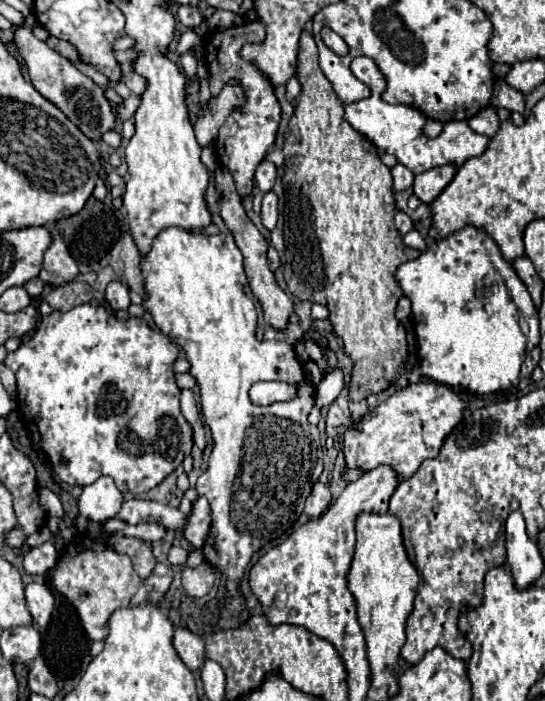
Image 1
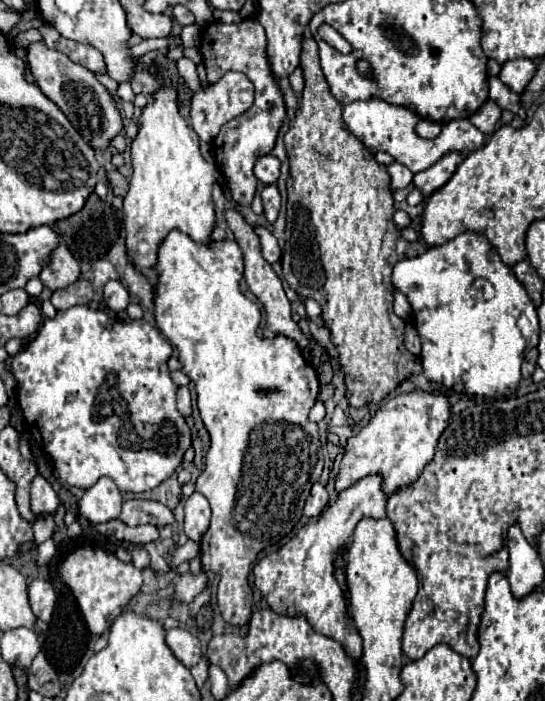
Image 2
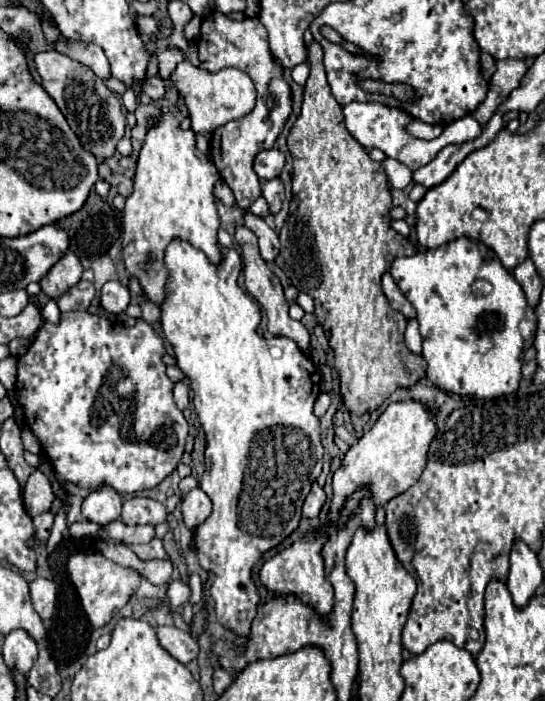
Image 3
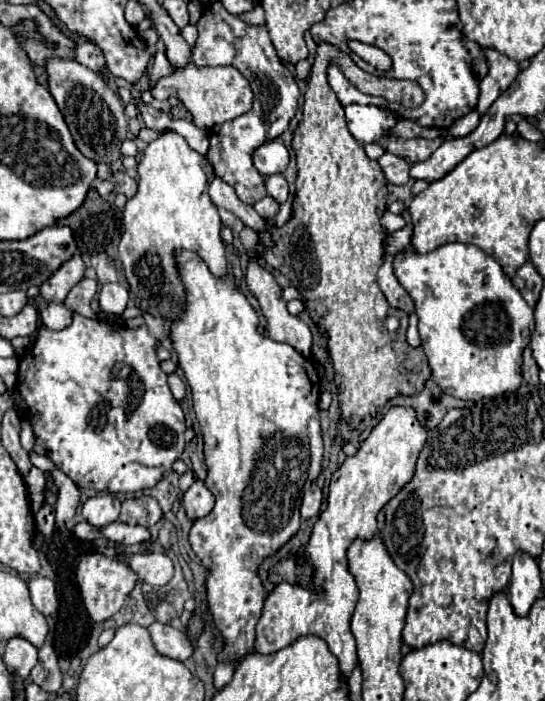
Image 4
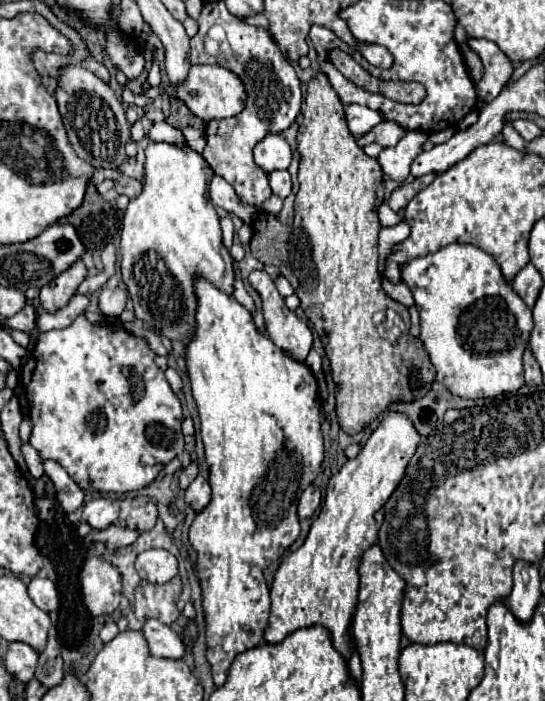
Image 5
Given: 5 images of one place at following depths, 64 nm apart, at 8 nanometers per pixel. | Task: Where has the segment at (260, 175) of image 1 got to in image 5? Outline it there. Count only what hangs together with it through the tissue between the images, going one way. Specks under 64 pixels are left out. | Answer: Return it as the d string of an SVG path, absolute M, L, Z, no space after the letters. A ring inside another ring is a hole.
M282 134L266 136L254 148L254 162L266 174L270 174L274 170L286 170L290 166L290 160L292 160L292 152L290 152L290 146Z

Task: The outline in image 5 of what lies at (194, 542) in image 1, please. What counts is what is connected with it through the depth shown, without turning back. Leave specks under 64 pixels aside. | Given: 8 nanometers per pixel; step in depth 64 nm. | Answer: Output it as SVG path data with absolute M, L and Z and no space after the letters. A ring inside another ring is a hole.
M196 476L196 480L188 486L184 500L186 500L186 504L188 504L192 510L202 512L202 510L210 504L210 500L212 500L212 492L210 492L210 486L208 486L206 478Z

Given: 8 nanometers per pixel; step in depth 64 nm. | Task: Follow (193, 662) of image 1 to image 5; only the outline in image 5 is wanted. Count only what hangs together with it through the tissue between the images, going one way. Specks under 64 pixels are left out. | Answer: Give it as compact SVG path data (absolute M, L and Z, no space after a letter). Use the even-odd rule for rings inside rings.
M146 620L144 628L142 628L150 652L154 656L164 656L164 658L184 658L186 654L186 646L180 638L180 634L176 634L170 626L158 622L158 620Z

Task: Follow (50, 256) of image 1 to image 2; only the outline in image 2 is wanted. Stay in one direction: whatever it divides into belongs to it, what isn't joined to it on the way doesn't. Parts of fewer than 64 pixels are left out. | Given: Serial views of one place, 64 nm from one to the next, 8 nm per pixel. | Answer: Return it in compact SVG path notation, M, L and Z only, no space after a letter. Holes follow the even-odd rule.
M60 242L56 252L52 252L52 260L48 262L48 266L40 272L40 280L44 282L46 288L58 290L58 288L64 288L64 286L76 282L78 276L80 276L78 262L68 252L68 248Z

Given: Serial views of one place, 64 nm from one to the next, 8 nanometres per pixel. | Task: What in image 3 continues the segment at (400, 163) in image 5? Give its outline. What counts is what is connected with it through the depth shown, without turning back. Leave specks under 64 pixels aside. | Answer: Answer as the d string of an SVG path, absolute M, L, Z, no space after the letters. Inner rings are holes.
M386 158L382 162L386 174L388 174L388 182L392 188L406 188L410 182L412 182L412 170L404 164L400 164L398 160L392 160L392 158Z

